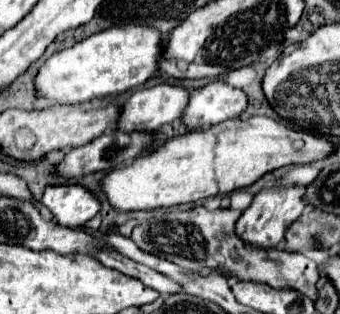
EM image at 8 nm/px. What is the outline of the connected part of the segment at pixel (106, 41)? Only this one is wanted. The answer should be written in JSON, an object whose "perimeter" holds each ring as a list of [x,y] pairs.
{"perimeter":[[[110,27],[46,59],[36,75],[34,89],[40,99],[54,101],[56,105],[80,105],[98,97],[120,95],[136,89],[156,73],[160,51],[160,33],[150,27]]]}

